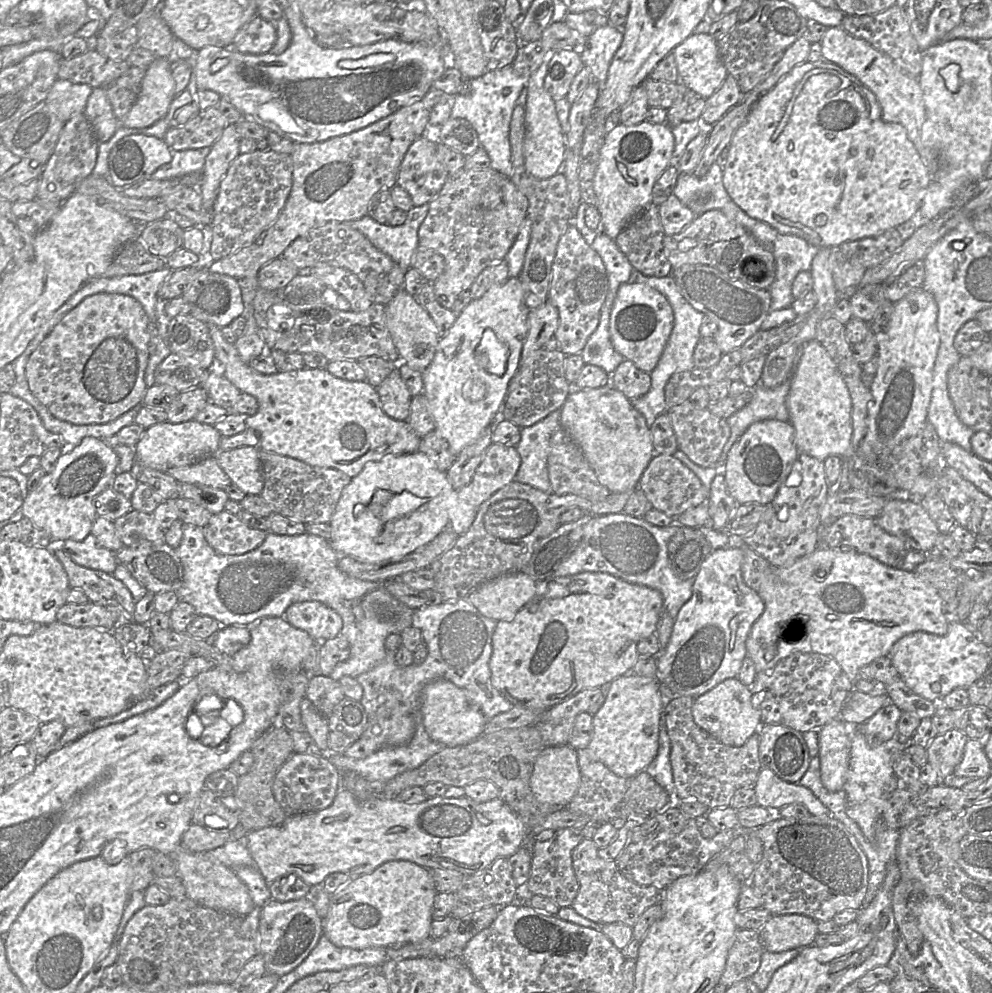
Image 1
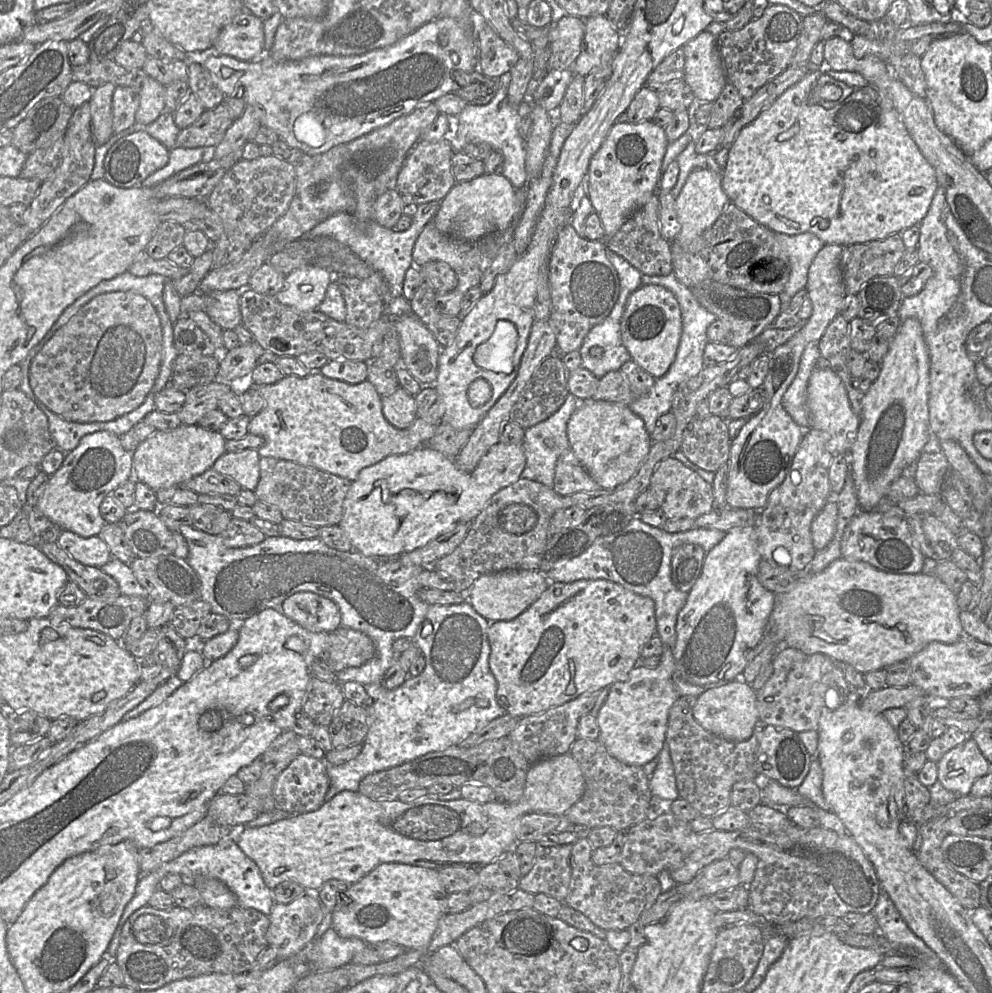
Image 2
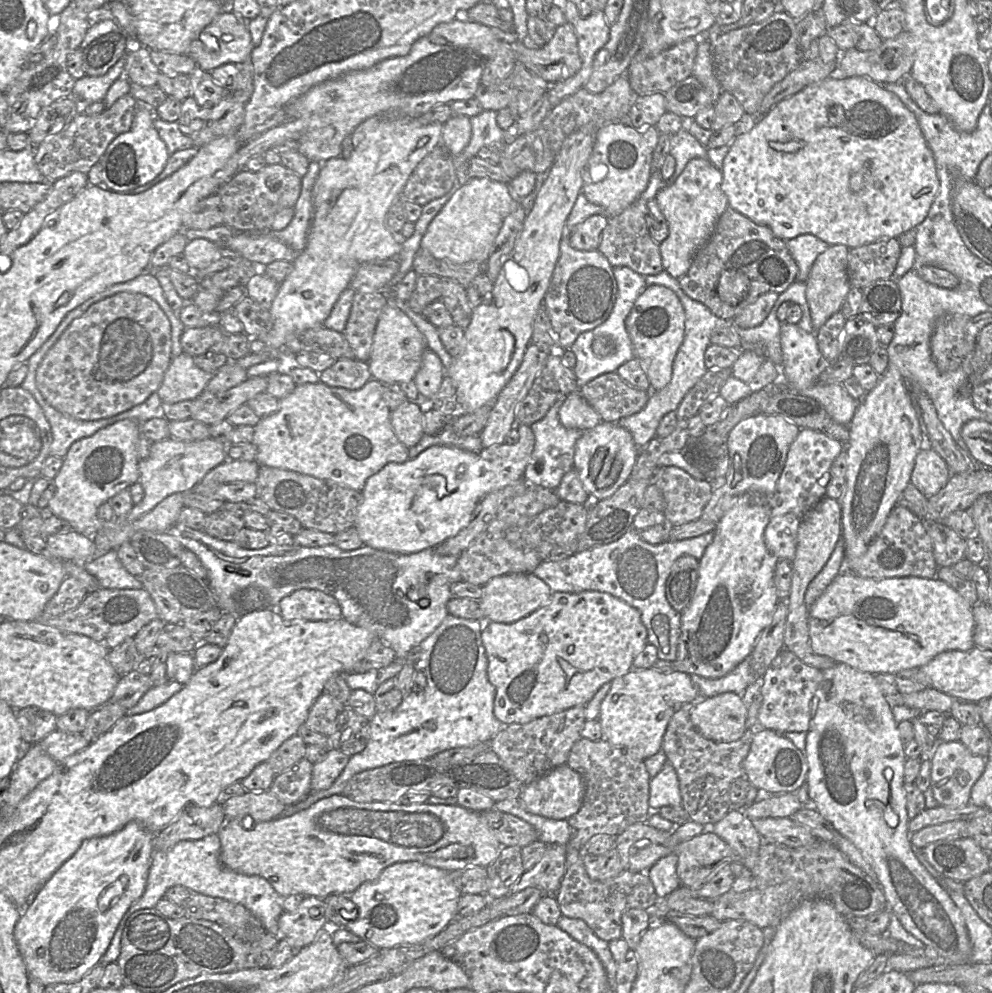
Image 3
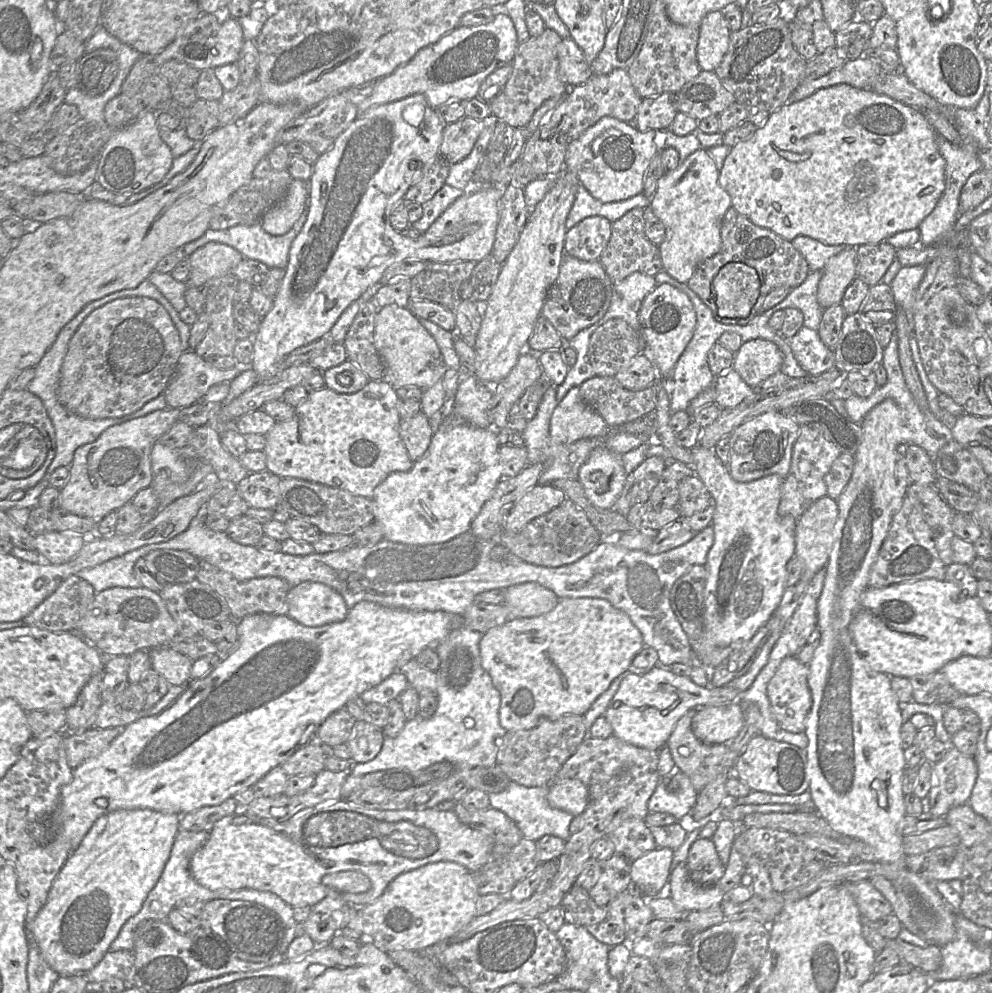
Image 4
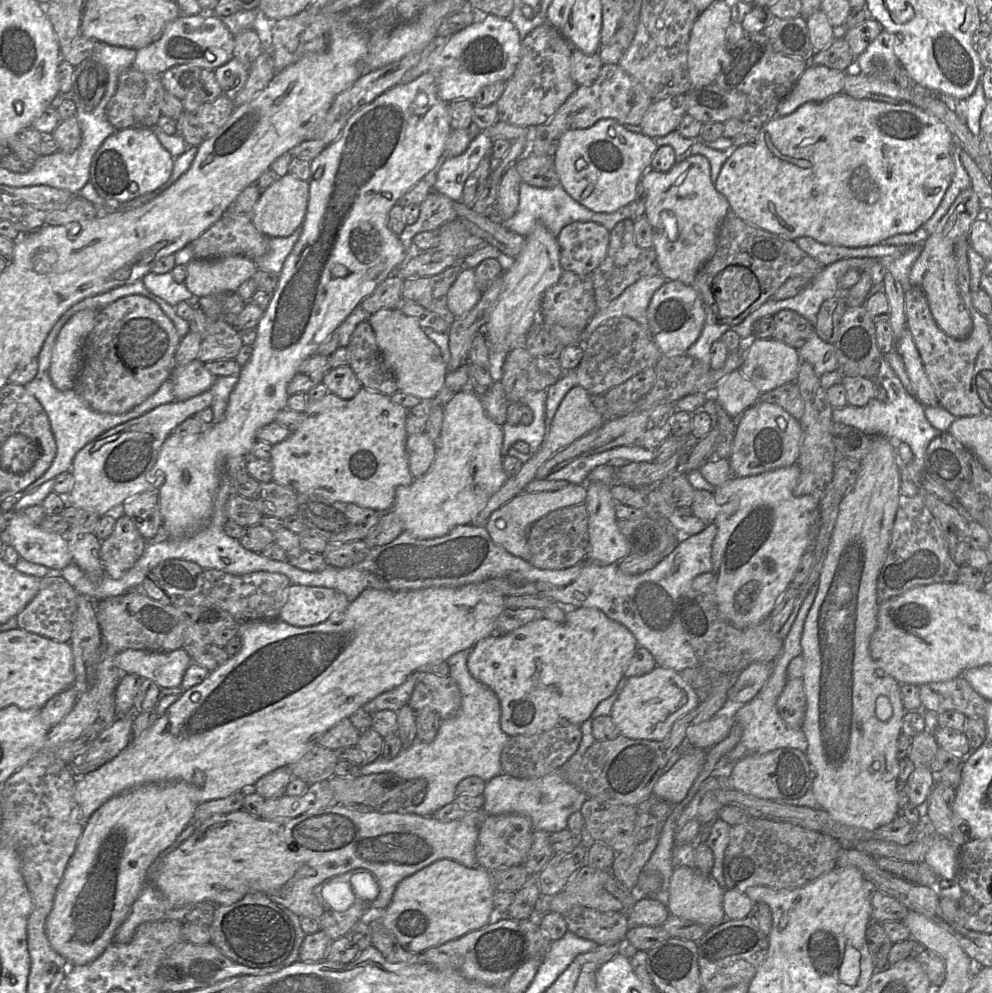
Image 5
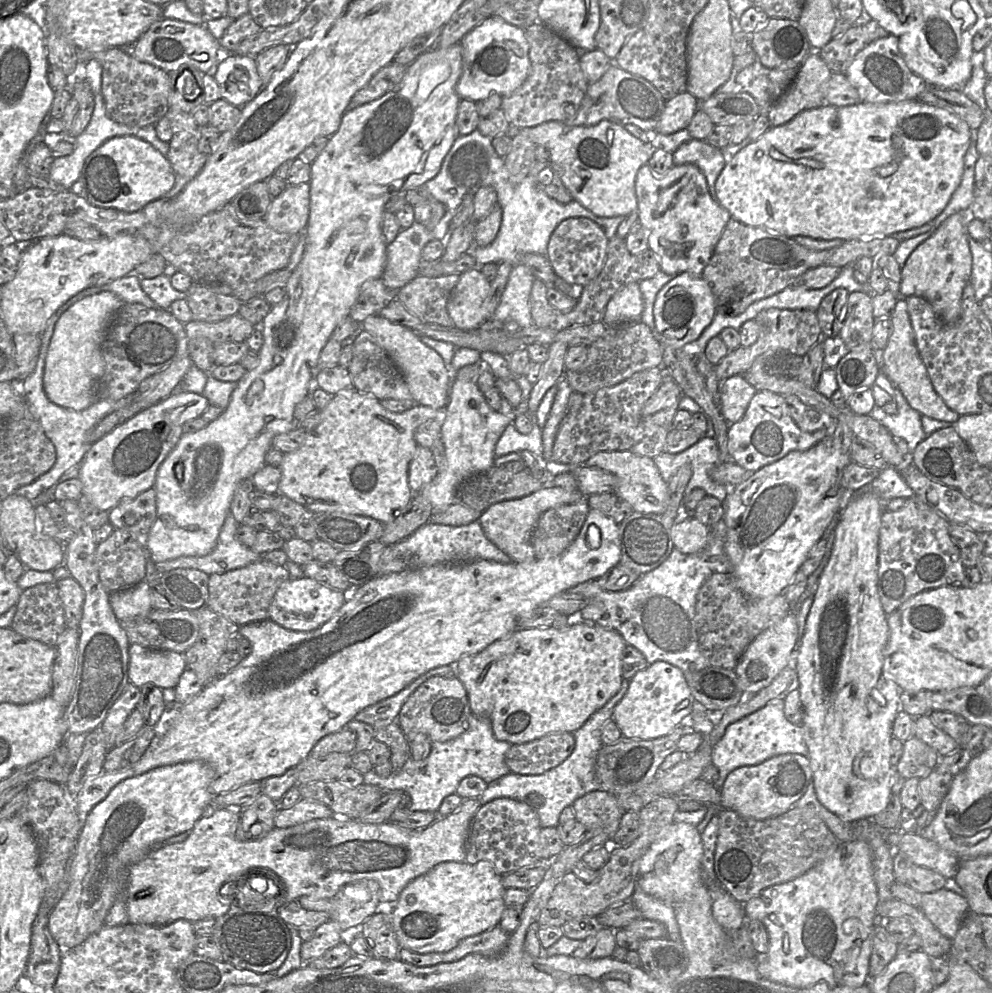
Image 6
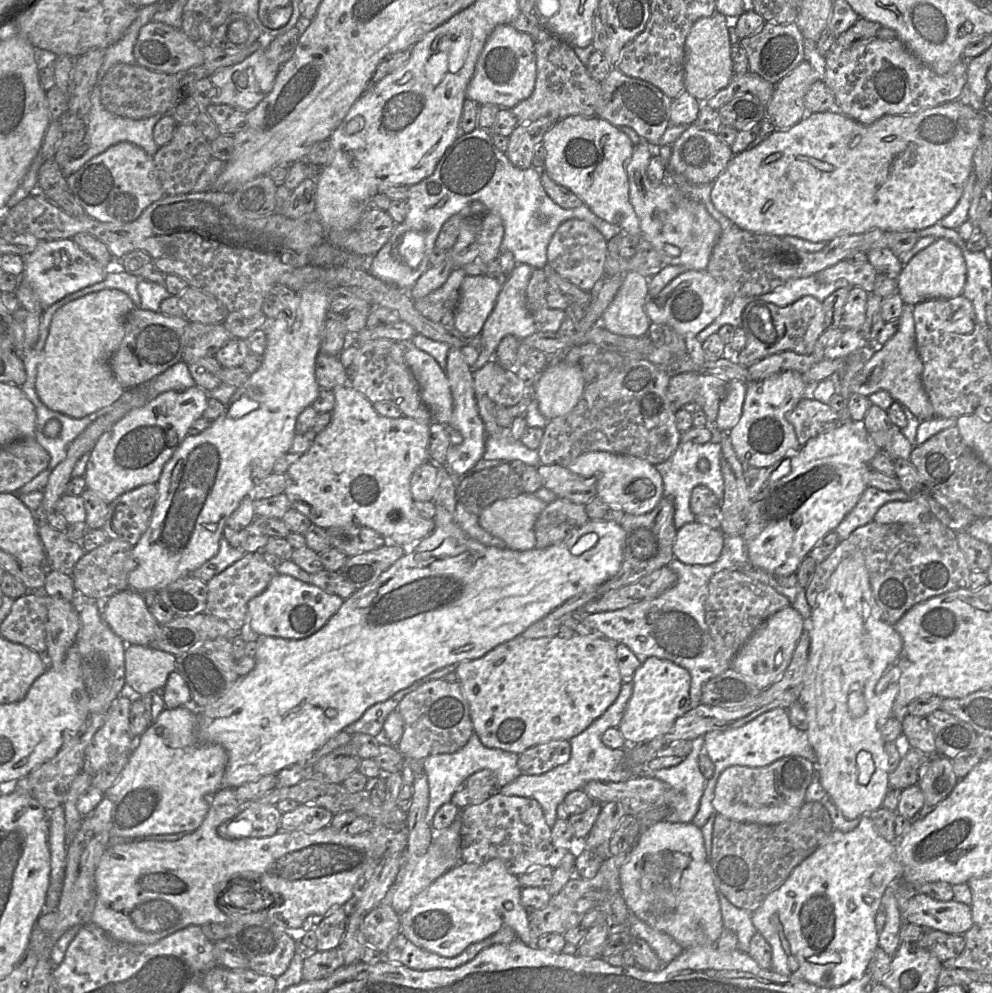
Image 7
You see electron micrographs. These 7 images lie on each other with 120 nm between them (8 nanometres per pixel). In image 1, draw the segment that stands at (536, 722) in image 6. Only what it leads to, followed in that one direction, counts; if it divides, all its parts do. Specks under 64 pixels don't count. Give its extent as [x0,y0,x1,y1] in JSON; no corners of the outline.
[489,572,664,710]

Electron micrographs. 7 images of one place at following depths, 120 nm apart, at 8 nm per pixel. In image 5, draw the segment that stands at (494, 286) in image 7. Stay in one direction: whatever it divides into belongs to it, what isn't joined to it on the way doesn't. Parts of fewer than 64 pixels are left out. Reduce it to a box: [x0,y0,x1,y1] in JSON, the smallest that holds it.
[447,268,482,317]

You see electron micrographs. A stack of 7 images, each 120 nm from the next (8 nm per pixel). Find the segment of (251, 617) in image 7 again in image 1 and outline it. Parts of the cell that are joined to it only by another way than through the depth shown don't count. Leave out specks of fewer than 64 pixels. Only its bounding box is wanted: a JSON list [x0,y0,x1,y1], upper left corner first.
[284,601,343,643]

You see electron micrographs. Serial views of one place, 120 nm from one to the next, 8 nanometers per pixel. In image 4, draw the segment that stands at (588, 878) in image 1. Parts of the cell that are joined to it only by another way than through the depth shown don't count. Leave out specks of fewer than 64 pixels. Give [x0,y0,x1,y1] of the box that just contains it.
[561,884,634,948]

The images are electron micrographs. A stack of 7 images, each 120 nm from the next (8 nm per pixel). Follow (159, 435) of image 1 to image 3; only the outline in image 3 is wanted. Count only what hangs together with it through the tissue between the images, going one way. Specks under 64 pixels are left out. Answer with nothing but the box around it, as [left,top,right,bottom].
[138,437,227,511]

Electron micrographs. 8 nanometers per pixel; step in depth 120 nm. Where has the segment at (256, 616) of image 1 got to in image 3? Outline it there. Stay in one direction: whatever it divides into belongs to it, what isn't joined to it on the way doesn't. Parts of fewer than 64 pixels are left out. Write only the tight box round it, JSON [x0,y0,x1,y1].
[166,522,462,695]

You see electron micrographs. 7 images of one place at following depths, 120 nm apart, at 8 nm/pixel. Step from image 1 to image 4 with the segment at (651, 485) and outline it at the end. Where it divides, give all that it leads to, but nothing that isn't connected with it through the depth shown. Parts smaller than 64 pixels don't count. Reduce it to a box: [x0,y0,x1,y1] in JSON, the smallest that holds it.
[677,476,713,518]

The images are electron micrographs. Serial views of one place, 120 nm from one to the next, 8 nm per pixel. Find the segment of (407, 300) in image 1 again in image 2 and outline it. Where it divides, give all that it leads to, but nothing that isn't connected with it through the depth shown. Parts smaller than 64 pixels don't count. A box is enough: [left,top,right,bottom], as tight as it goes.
[393,315,442,386]

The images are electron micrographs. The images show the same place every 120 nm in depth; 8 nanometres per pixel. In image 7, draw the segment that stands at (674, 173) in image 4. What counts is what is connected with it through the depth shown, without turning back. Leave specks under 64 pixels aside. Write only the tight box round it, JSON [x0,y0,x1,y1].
[627,141,722,270]

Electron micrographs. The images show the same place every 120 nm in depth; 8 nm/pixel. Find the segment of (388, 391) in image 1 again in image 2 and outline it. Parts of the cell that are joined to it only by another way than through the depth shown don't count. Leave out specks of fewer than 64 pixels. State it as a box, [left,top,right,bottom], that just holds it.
[382,387,417,429]

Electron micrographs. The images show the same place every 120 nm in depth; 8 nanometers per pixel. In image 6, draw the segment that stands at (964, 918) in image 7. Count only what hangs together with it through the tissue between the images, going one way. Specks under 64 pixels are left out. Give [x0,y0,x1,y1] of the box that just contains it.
[920,888,969,940]

